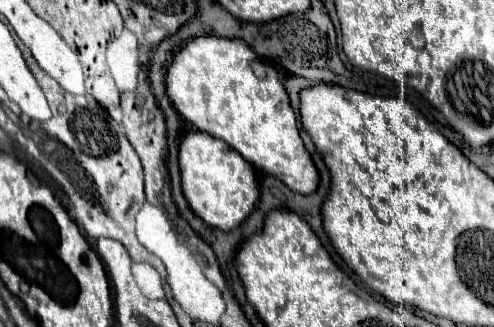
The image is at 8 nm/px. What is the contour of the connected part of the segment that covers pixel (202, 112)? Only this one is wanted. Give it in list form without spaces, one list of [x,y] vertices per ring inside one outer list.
[[[199,36],[189,40],[169,62],[165,84],[167,84],[169,100],[173,102],[173,106],[177,106],[177,112],[187,122],[197,126],[201,132],[207,132],[227,142],[251,166],[255,166],[255,170],[275,176],[285,186],[289,186],[289,190],[297,194],[315,192],[319,176],[297,132],[295,114],[291,110],[287,92],[279,80],[279,72],[273,66],[267,66],[265,70],[265,64],[245,42],[217,38],[217,36]]]

